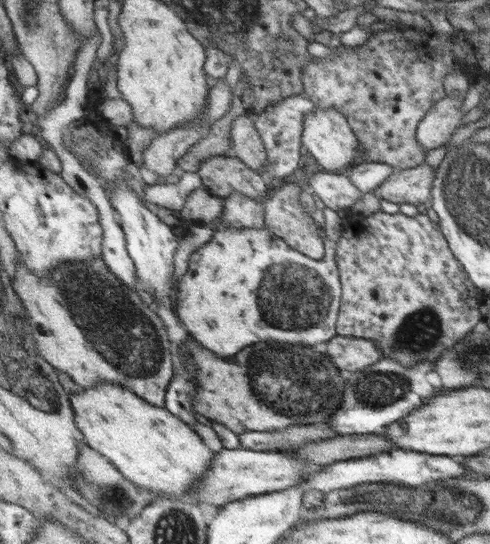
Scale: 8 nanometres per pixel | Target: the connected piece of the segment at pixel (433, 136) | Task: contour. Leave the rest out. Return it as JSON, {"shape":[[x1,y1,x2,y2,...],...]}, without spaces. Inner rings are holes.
{"shape":[[446,96,436,103,436,110,428,111,428,114,425,115,424,120,420,122,419,126,419,141,425,149,434,150,434,148,444,146,452,138,452,133,456,128,464,126,460,123,460,118,462,118,463,114,458,111,462,100]]}

